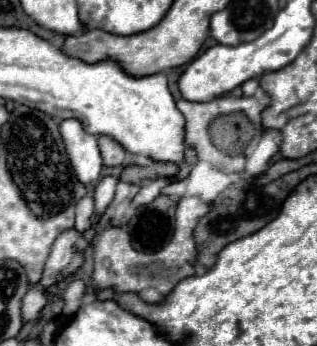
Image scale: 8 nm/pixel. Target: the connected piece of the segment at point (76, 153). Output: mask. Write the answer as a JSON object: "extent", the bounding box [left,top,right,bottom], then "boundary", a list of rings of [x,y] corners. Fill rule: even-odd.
{"extent":[61,118,103,184],"boundary":[[[73,118],[61,122],[61,136],[77,178],[83,184],[97,182],[103,170],[103,158],[97,146],[97,136],[87,134],[79,120]]]}

